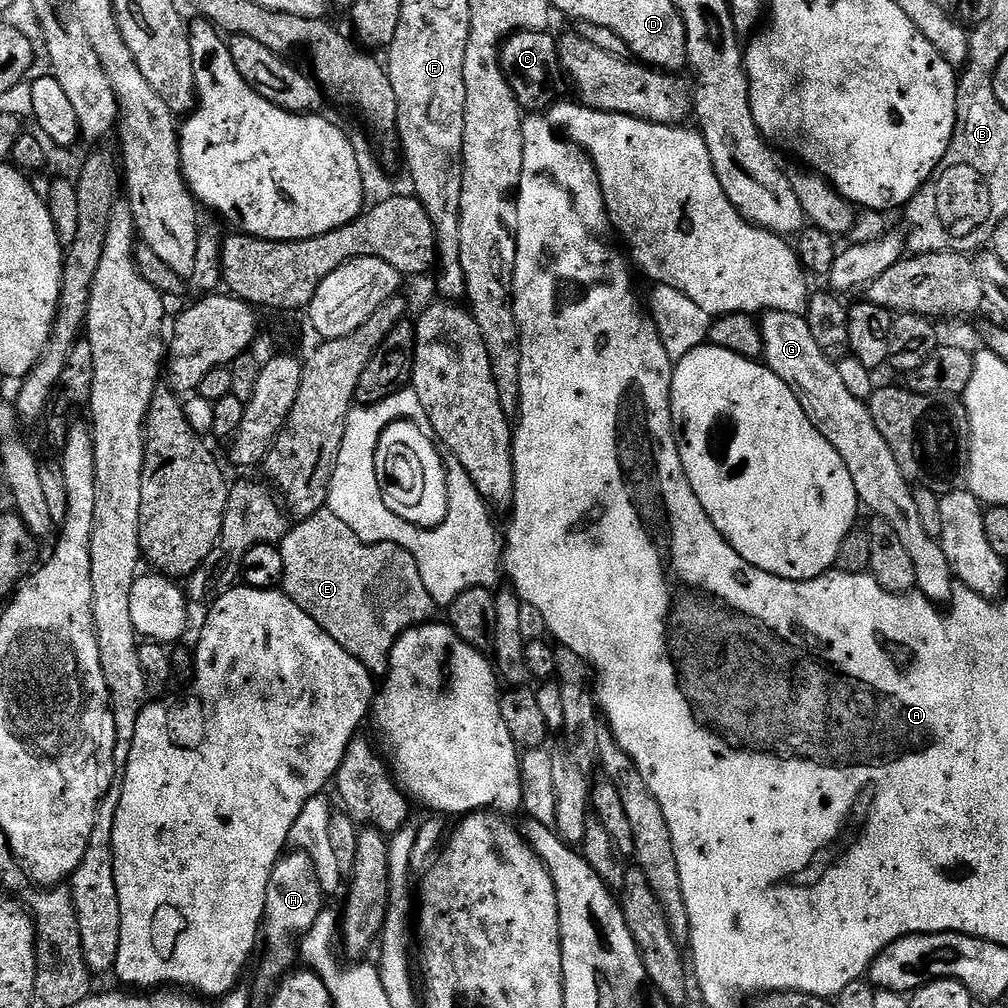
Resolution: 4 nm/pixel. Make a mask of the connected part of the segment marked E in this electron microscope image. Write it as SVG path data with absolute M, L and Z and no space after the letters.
M321 510L310 518L289 527L288 533L280 541L284 579L282 591L289 596L342 650L354 654L362 666L373 677L384 678L388 675L388 656L394 650L398 638L406 630L418 624L427 624L433 619L437 601L424 581L424 573L418 570L418 562L408 553L408 549L397 544L367 544L338 518L338 514Z

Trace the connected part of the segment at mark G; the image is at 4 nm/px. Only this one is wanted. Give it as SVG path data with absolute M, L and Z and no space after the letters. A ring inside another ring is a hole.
M765 312L759 321L762 342L764 343L763 363L774 374L778 374L787 384L791 384L796 395L800 397L800 404L806 410L810 422L842 454L842 462L846 462L846 470L850 470L850 478L854 478L854 490L858 494L861 505L869 508L871 514L877 520L890 522L894 534L902 538L902 547L906 554L910 554L910 562L914 562L914 574L916 575L916 588L919 595L931 600L937 606L944 606L952 599L954 577L952 567L946 558L943 546L939 540L930 538L926 529L922 526L918 505L914 502L914 488L908 483L908 479L902 474L898 461L894 459L894 450L886 446L886 438L878 434L878 426L874 426L874 418L870 414L865 401L854 398L850 389L842 383L836 364L818 350L818 342L814 342L814 334L810 334L810 326L804 316L798 314L786 314L785 312Z

